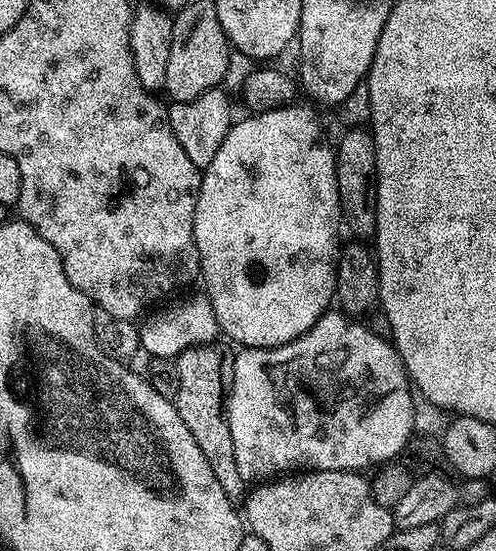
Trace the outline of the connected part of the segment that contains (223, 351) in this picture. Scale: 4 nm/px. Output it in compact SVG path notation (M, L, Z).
M222 341L201 343L180 352L176 357L180 373L176 406L180 421L188 425L188 433L192 433L196 445L200 445L200 453L204 453L204 458L208 460L216 481L220 481L220 489L224 489L230 500L238 501L247 494L248 480L240 477L240 469L236 469L236 449L232 446L232 429L226 416L226 401L232 385L232 369L236 365L236 355L225 345L227 346Z

